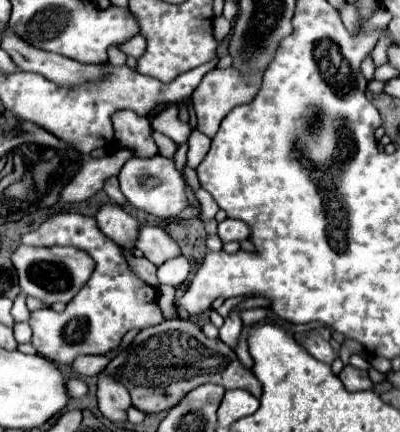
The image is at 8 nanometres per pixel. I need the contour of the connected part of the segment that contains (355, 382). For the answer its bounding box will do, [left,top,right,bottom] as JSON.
[339,366,373,392]

